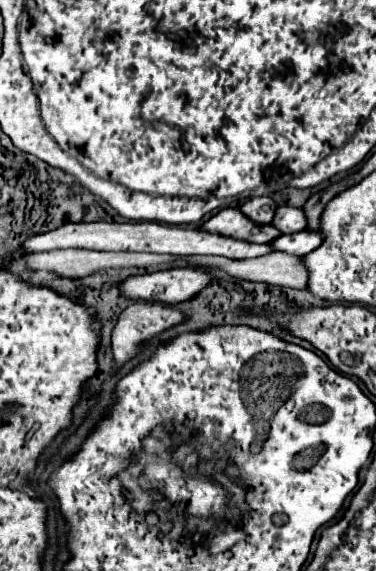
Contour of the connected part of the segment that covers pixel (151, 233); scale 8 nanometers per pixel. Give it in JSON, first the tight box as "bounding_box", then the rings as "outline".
{"bounding_box":[24,222,274,260],"outline":[[[90,222],[90,224],[64,224],[62,228],[32,236],[24,244],[26,252],[44,252],[56,248],[88,248],[88,250],[130,250],[130,252],[156,252],[156,254],[174,254],[174,256],[222,256],[230,260],[246,260],[258,258],[274,252],[270,244],[254,244],[246,240],[236,240],[222,234],[212,234],[200,228],[182,228],[182,226],[168,226],[156,222],[130,222],[130,224],[116,224],[116,222]]]}

